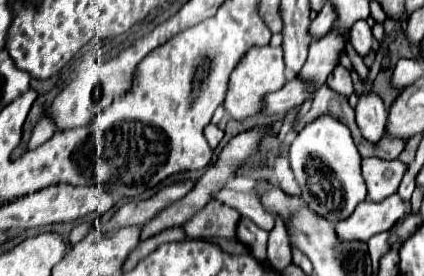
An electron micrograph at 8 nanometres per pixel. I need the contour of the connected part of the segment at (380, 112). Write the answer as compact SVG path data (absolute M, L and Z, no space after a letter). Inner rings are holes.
M368 94L368 96L360 96L358 100L358 106L356 106L356 124L362 132L362 136L376 144L384 132L386 132L386 118L388 118L388 112L382 104L382 100L378 98L378 94Z

